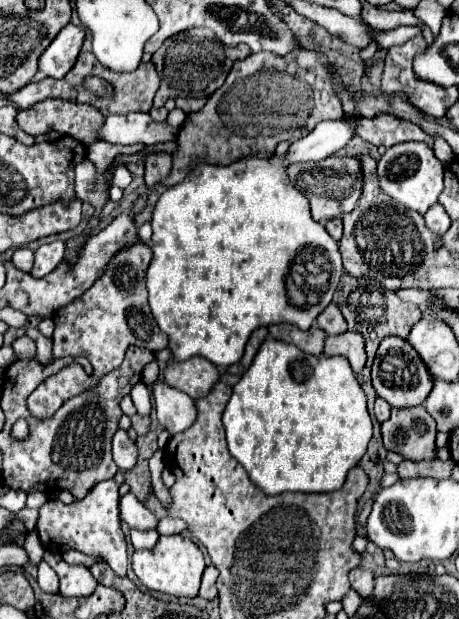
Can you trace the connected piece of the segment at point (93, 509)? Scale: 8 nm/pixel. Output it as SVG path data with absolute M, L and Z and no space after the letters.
M114 478L98 482L82 500L76 500L74 504L48 500L40 508L40 518L36 524L44 548L60 554L78 550L86 556L96 556L108 564L116 576L126 576L126 538L120 530L118 500L118 484L114 484Z

